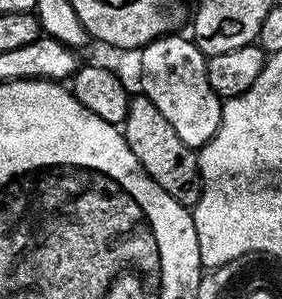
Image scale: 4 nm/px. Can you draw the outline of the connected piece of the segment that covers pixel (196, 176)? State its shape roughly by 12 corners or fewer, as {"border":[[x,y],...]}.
{"border":[[135,93],[120,129],[172,200],[202,195],[198,150]]}

